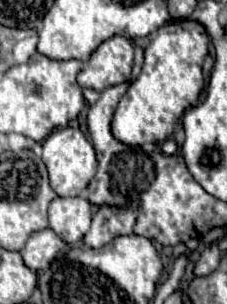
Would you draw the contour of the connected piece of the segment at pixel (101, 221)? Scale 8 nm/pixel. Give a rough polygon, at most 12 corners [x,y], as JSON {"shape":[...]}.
{"shape":[[98,207],[84,235],[86,247],[104,247],[130,235],[136,211]]}

